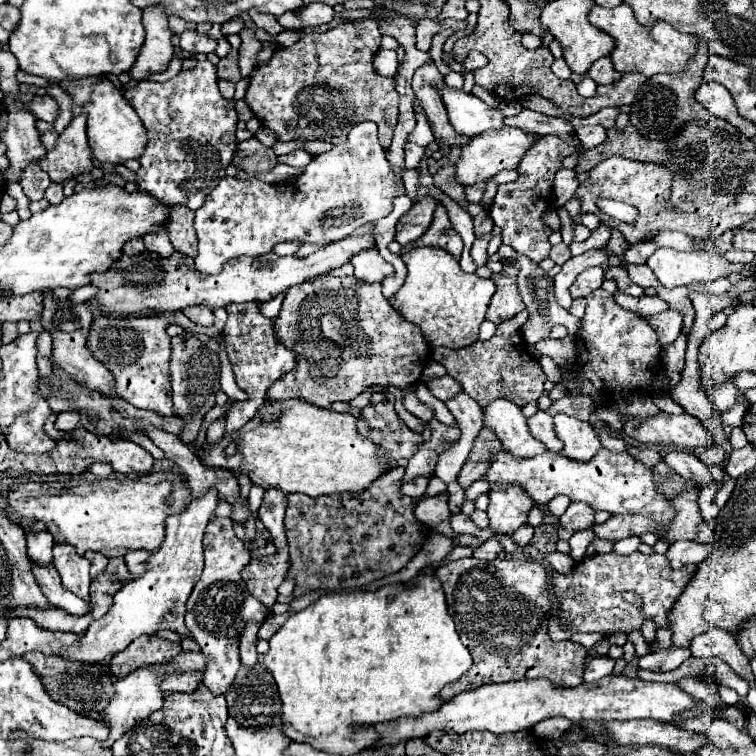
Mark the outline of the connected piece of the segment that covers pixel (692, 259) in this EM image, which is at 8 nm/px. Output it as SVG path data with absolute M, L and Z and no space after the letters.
M661 247L647 259L647 265L653 269L659 283L669 289L679 285L703 283L703 277L719 277L719 257L703 263L703 251L683 253Z

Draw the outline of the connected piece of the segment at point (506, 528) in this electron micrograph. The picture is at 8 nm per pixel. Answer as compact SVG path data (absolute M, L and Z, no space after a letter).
M495 487L489 491L489 529L495 533L513 533L525 521L533 501L523 495L523 487Z

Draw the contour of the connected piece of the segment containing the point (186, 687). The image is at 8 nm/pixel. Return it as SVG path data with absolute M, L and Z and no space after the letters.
M167 669L169 675L160 682L162 691L191 693L201 683L203 675L199 673L177 673L175 669Z

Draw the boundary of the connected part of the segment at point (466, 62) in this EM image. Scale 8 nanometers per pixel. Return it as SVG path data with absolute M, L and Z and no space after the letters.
M477 53L477 55L473 55L473 57L467 57L467 59L463 59L463 61L461 61L463 71L479 69L479 67L483 67L485 63L487 63L487 57L485 57L485 55L481 55L481 53Z

